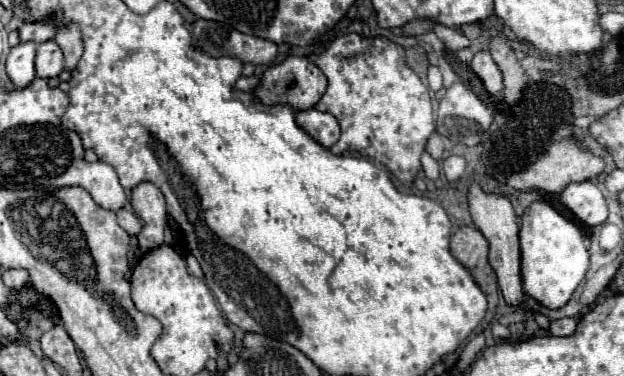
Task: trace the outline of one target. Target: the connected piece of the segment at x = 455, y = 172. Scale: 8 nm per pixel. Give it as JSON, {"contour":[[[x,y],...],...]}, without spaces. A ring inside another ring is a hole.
{"contour":[[[448,156],[448,158],[442,162],[442,168],[444,168],[444,174],[446,174],[448,182],[456,182],[456,180],[464,174],[466,160],[464,160],[462,156]]]}

